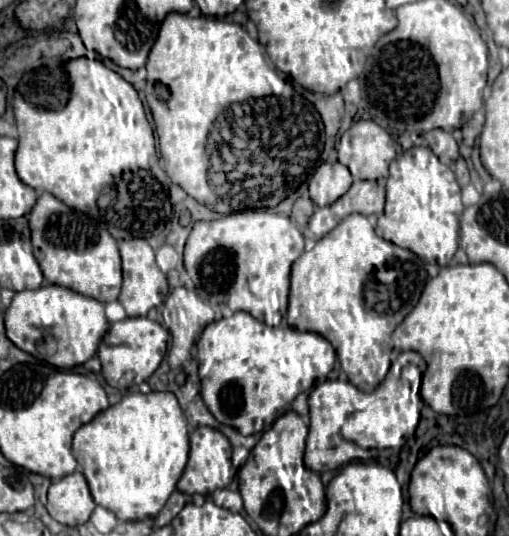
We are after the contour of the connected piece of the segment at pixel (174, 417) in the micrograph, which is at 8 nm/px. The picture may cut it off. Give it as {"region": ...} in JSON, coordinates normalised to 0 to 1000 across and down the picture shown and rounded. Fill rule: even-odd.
{"region":[[[251,731],[232,754],[196,769],[149,806],[145,851],[161,869],[177,922],[193,944],[224,955],[236,970],[306,966],[346,910],[369,858],[369,799],[346,739],[338,739],[338,731]]]}

